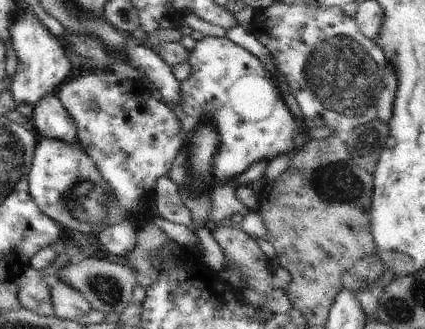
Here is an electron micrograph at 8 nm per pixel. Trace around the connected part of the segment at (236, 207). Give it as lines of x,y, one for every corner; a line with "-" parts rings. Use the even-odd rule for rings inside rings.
231,181
221,183
209,193
212,201
211,213
208,220
218,222
225,217
231,217
233,213
247,215
250,208
246,206
237,196
234,185

